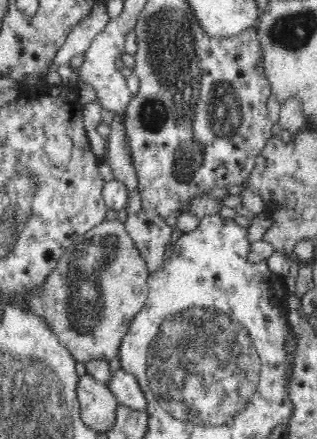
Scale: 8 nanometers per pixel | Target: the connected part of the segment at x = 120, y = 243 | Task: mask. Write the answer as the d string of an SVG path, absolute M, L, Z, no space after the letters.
M103 220L73 241L47 278L42 296L27 304L76 361L109 362L118 358L131 321L146 303L149 274L125 224Z

